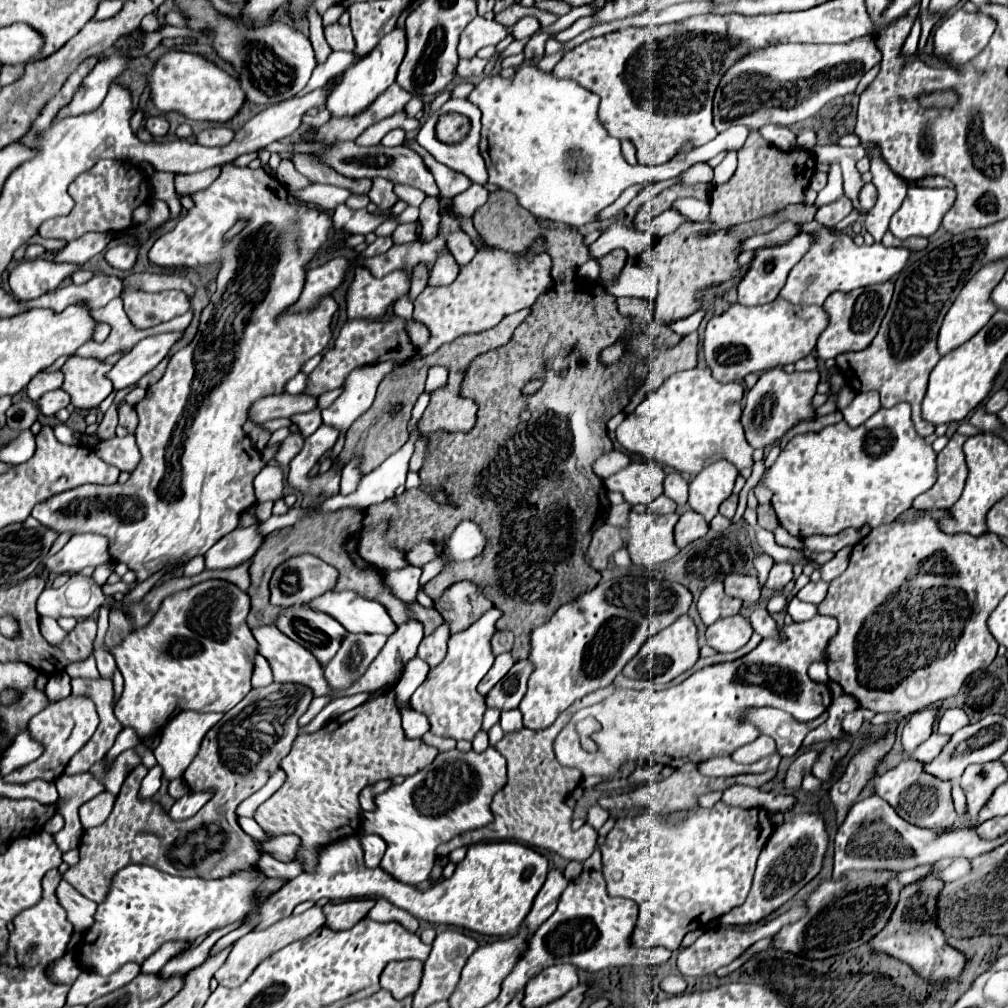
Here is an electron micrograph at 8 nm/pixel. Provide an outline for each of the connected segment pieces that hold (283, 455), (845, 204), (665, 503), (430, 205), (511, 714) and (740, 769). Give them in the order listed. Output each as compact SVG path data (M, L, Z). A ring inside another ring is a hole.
M290 434L280 446L280 450L276 454L276 462L286 468L290 464L290 460L300 452L302 446L304 446L304 438L300 434Z
M840 198L840 200L832 202L832 204L826 204L826 206L818 208L814 218L816 218L820 224L832 228L832 226L836 226L842 218L846 218L850 212L852 212L852 202L850 202L850 198Z
M658 496L652 504L648 504L648 510L656 514L670 514L676 510L676 502L668 496Z
M426 197L420 205L418 221L422 227L420 234L422 240L432 240L432 236L436 236L436 228L440 222L438 210L440 210L438 197Z
M518 708L513 710L504 710L500 714L500 726L504 732L516 732L516 730L522 730L524 724L522 724L522 712L518 712Z
M720 756L700 762L698 772L704 776L738 776L752 772L752 764L736 764L730 756Z

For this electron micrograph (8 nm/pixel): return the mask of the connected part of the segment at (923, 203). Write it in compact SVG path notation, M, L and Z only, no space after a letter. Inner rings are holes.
M910 186L908 194L890 220L890 232L904 240L908 236L932 236L944 214L956 200L954 188L920 188Z

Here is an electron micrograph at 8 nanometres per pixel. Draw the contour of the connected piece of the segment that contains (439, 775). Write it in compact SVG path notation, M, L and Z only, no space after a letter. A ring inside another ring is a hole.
M492 746L482 754L448 750L438 754L432 764L436 766L424 768L408 776L402 784L394 784L374 796L376 808L362 814L364 832L377 834L388 844L380 866L410 886L430 876L440 844L494 820L490 802L506 784L506 758Z

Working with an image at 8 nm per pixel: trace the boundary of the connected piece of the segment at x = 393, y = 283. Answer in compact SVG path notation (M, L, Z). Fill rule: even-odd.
M356 268L356 278L348 290L348 318L350 320L382 320L390 306L408 294L408 276L394 272L376 280L368 270Z

